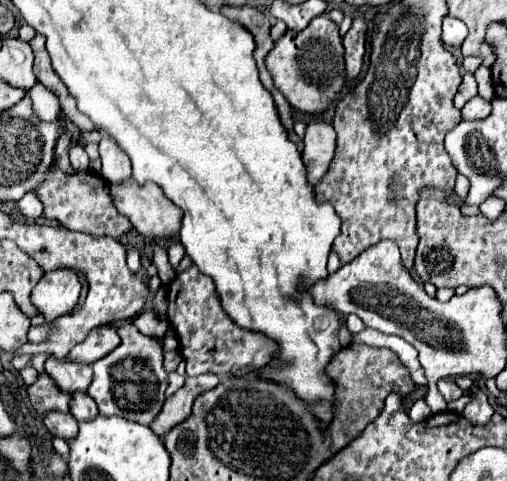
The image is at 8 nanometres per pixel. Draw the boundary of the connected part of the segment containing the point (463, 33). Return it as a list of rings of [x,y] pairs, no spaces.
[[[445,16],[443,18],[443,34],[441,34],[443,44],[459,48],[465,38],[467,38],[467,26],[461,20],[457,20],[457,18]]]

